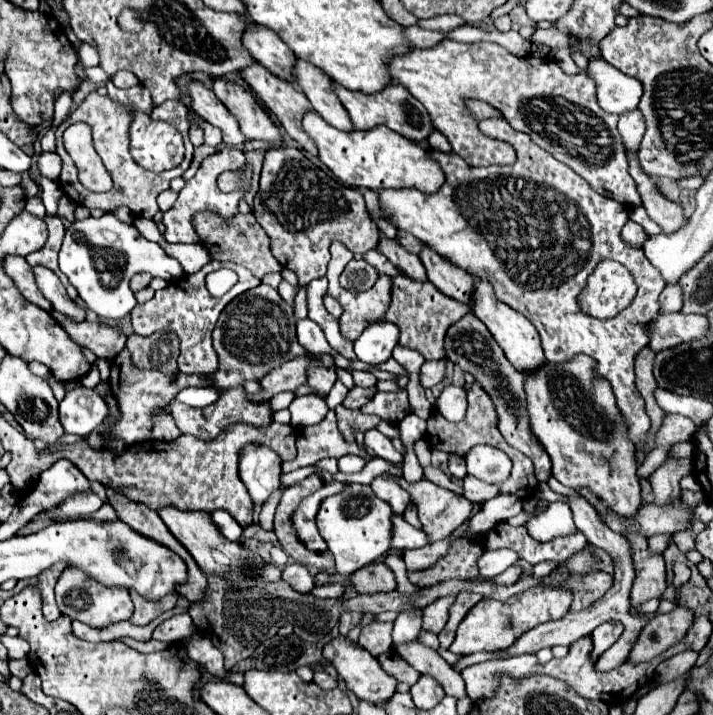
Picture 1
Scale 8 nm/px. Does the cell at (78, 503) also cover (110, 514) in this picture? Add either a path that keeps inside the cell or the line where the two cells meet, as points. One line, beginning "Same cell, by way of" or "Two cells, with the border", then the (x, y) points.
Two cells, with the border (75, 519), (79, 516), (90, 516), (92, 513), (99, 511), (102, 508), (103, 503)

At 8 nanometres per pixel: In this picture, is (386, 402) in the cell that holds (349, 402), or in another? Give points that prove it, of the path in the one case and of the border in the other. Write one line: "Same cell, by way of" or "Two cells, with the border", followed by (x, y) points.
Two cells, with the border (361, 410), (361, 408), (364, 405), (366, 405), (366, 403), (369, 403), (374, 398), (374, 395), (376, 395), (378, 391)

